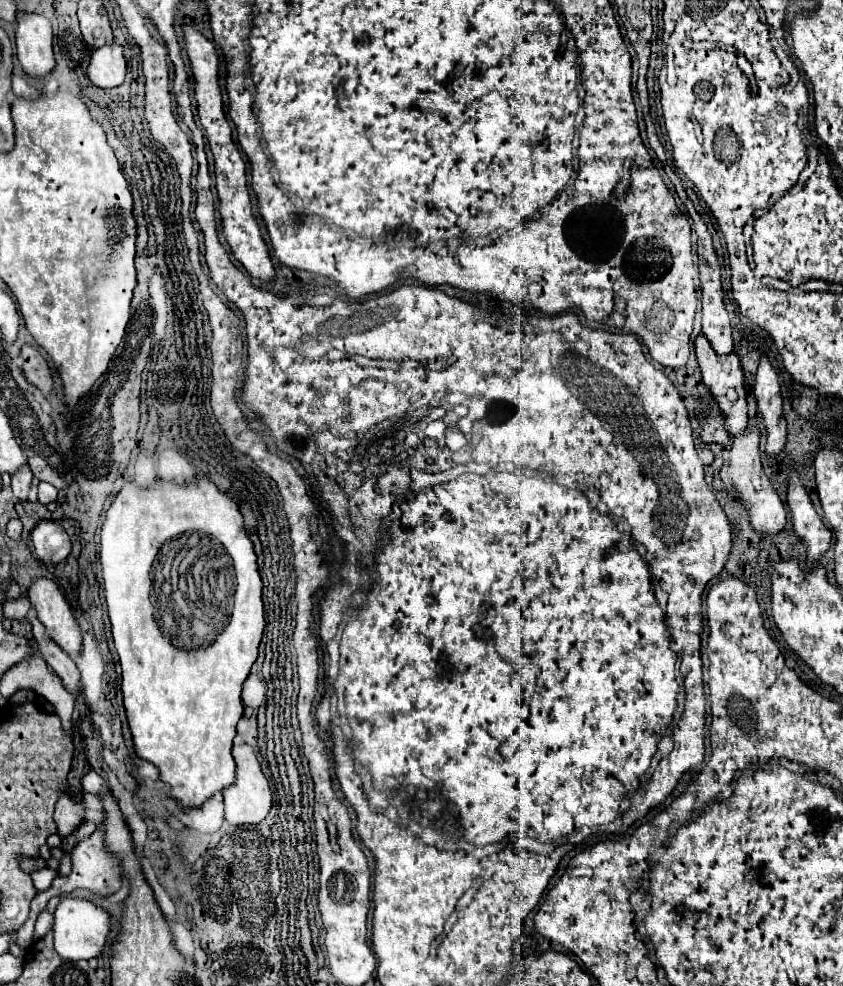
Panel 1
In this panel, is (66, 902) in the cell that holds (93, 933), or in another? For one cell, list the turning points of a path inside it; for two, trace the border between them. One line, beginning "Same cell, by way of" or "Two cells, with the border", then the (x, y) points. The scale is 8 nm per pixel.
Same cell, by way of (79, 911)

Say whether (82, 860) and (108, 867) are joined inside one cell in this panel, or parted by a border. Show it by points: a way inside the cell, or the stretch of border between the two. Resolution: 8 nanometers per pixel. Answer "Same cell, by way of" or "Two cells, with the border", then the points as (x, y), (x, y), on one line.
Same cell, by way of (95, 868)

